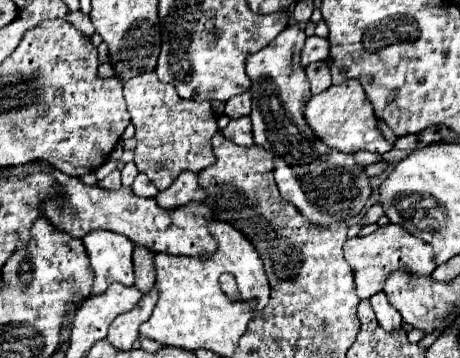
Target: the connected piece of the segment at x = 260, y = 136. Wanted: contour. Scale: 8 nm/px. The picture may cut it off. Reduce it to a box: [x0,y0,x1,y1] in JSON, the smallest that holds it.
[246,26,372,226]

